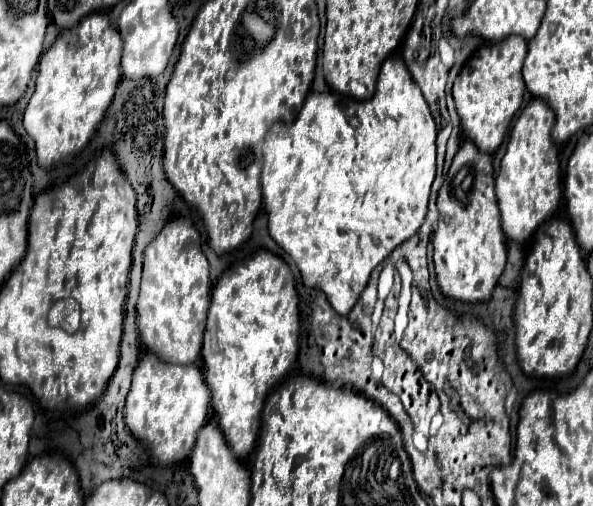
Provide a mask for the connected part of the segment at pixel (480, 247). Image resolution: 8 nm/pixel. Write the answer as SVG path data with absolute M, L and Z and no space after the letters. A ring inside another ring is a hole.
M466 140L460 146L460 150L456 152L452 160L448 176L438 192L438 212L440 212L440 222L434 232L432 242L434 242L436 280L438 280L442 294L446 298L460 300L466 304L486 302L492 296L492 290L498 284L498 278L506 266L506 236L500 226L500 212L498 212L496 194L494 194L492 156L480 152L470 140Z

